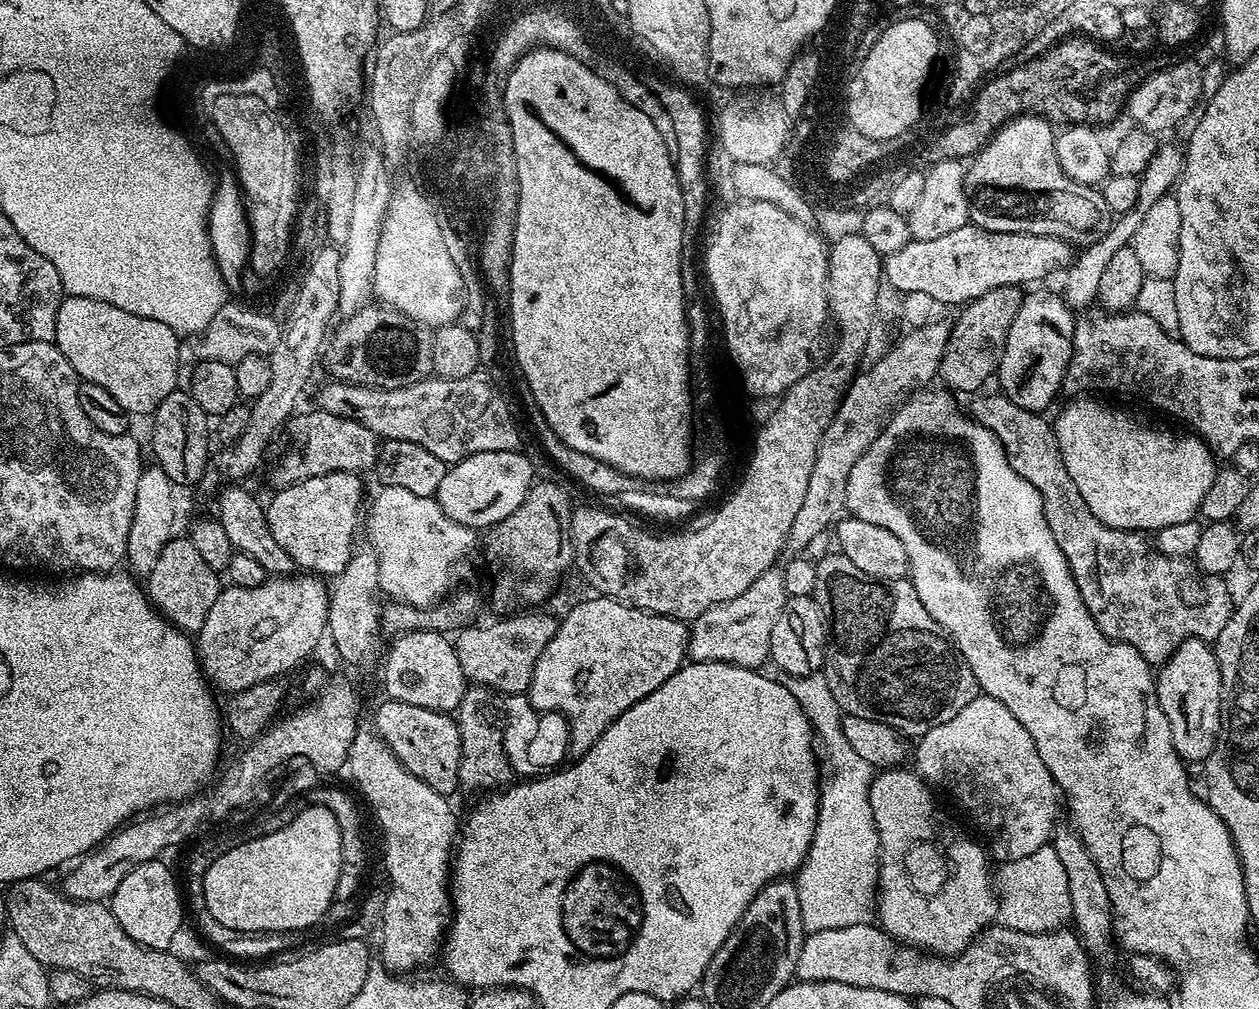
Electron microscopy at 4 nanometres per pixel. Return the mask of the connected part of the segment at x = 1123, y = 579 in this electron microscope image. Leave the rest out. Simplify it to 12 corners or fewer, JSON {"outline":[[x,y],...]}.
{"outline":[[1003,394],[971,415],[1040,491],[1088,613],[1163,666],[1215,642],[1224,576],[1082,502],[1056,430]]}

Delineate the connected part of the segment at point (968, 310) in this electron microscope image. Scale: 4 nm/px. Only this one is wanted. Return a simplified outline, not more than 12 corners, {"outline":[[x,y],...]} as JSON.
{"outline":[[998,286],[959,309],[939,379],[975,393],[1000,371],[1025,293]]}

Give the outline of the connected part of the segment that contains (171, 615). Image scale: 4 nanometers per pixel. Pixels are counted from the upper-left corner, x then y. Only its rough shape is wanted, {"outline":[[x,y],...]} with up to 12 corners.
{"outline":[[174,536],[146,594],[177,628],[199,633],[222,582],[191,539]]}

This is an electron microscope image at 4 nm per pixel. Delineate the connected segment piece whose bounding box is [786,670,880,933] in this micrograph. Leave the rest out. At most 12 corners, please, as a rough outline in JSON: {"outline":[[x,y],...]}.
{"outline":[[817,670],[786,683],[822,738],[805,933],[865,923],[878,894],[876,768]]}

